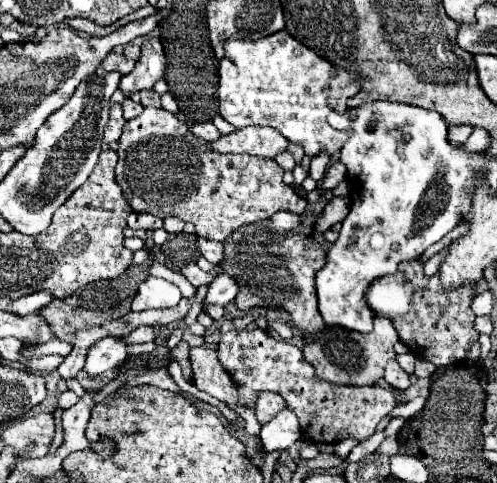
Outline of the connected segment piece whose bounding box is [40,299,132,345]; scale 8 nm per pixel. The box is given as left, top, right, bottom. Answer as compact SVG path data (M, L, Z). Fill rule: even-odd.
M54 299L52 303L40 309L40 315L46 319L56 339L74 345L76 331L90 329L94 325L102 325L106 321L112 321L130 313L130 303L132 299L124 299L112 311L92 311L92 309L82 309L82 307L70 307L64 301Z

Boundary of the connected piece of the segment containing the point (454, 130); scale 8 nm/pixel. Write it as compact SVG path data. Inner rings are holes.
M454 125L448 131L448 141L454 145L460 145L470 137L470 133L472 133L472 129L468 125Z

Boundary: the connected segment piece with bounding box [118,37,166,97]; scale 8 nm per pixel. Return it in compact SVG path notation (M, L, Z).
M150 37L142 43L142 55L134 71L122 77L118 89L124 93L124 97L130 97L134 91L152 89L152 85L158 79L162 79L164 71L166 71L166 57L162 53L162 43L160 39Z

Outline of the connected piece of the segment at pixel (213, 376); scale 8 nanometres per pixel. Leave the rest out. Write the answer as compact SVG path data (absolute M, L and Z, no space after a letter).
M192 347L190 361L194 369L194 385L216 399L236 405L238 387L230 381L230 375L218 365L218 353L210 347Z

